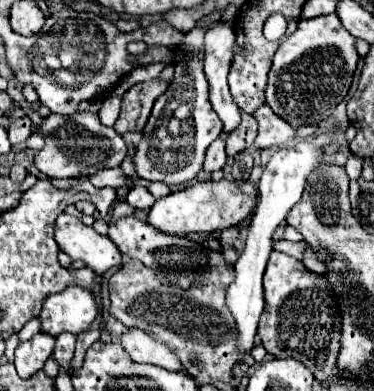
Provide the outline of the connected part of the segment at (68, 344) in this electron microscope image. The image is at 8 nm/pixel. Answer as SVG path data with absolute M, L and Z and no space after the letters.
M67 332L59 334L59 336L57 336L57 344L55 344L55 352L53 352L55 360L57 360L61 366L65 366L65 370L67 370L69 374L73 372L73 370L69 370L69 360L71 360L73 350L75 350L75 340L77 340L75 334L67 334Z

